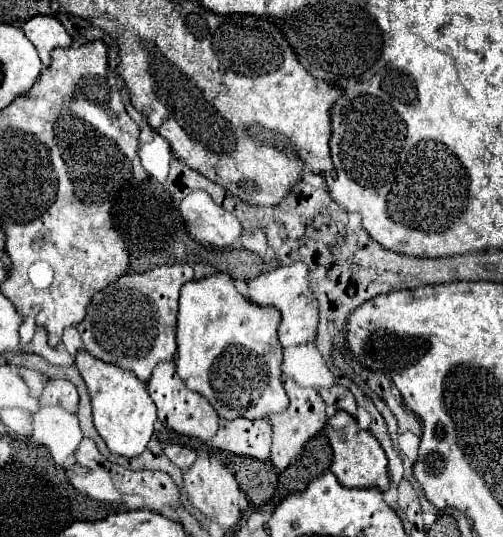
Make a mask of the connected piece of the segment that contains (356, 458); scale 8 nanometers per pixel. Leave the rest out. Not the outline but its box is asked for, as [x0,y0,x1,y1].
[324,411,390,491]

